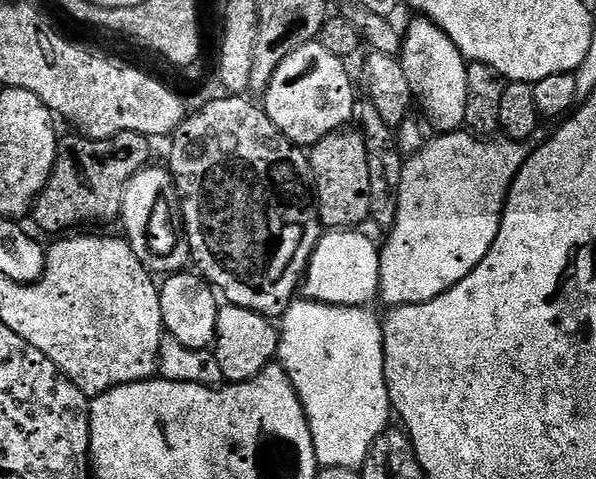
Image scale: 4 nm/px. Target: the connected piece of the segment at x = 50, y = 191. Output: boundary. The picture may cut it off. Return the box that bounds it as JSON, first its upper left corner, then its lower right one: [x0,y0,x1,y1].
[31,132,150,234]

